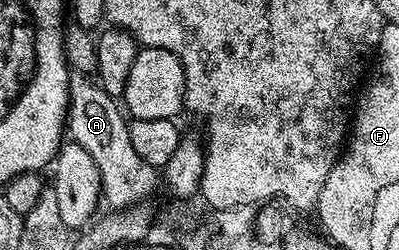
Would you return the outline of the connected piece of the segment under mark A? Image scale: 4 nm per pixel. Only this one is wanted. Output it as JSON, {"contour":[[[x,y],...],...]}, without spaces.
{"contour":[[[73,71],[69,75],[69,97],[67,99],[67,126],[66,131],[71,142],[80,145],[88,152],[96,167],[100,169],[102,196],[113,210],[125,210],[137,206],[142,199],[148,196],[156,185],[157,168],[148,165],[145,158],[138,154],[132,145],[129,124],[124,121],[123,112],[117,109],[115,98],[101,87],[101,84],[90,78],[85,72]]]}

